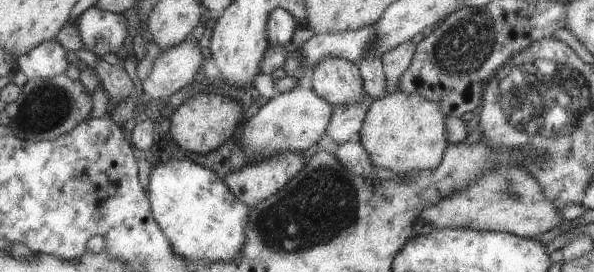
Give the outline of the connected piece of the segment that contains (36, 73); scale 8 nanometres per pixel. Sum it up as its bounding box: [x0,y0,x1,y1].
[17,38,70,79]

